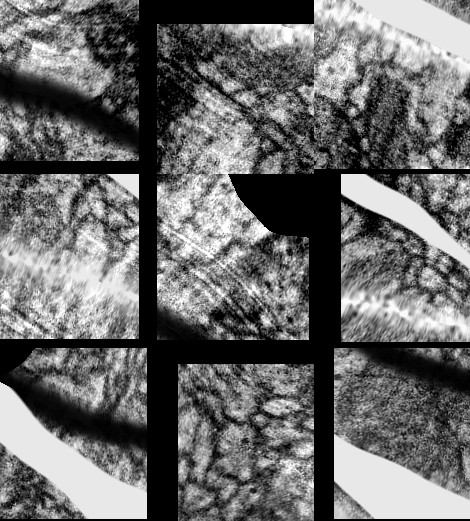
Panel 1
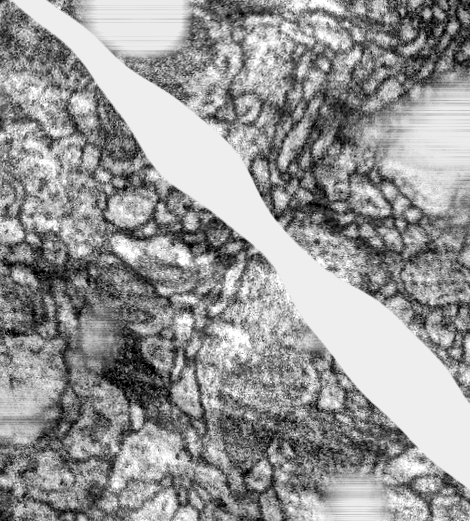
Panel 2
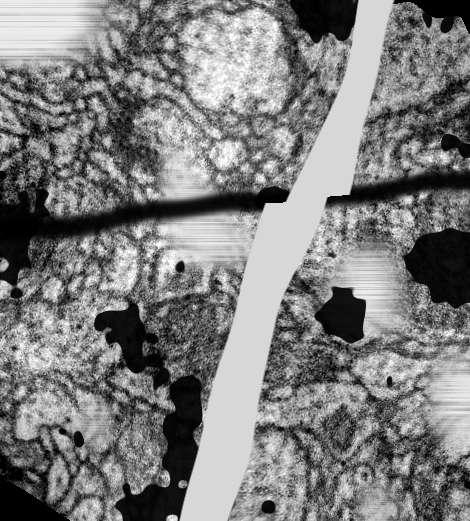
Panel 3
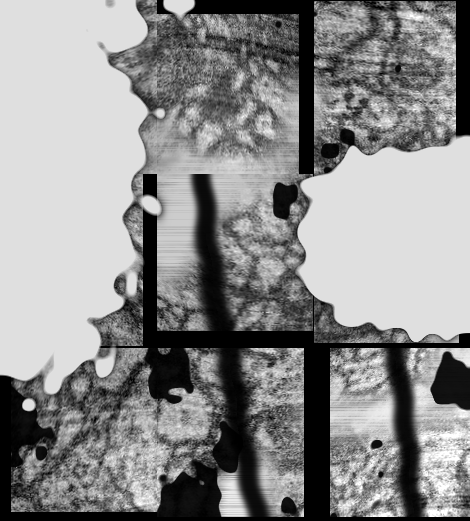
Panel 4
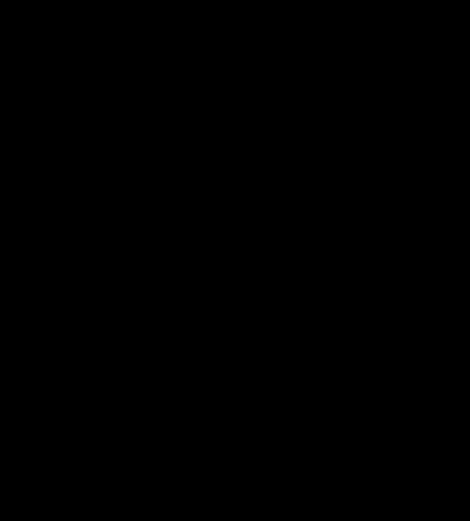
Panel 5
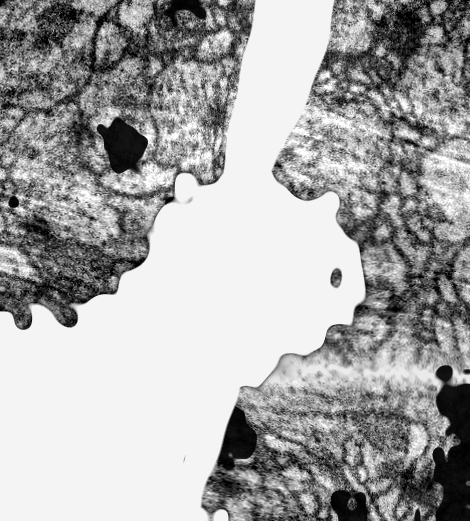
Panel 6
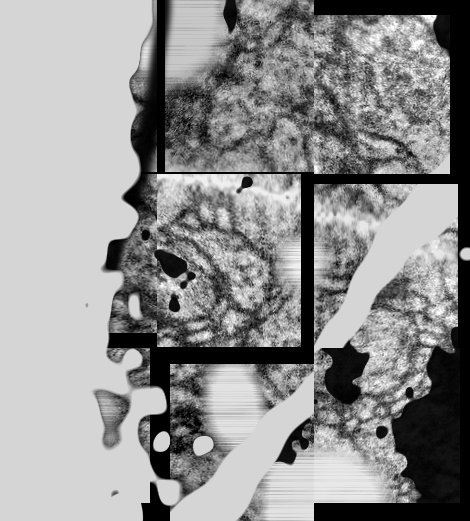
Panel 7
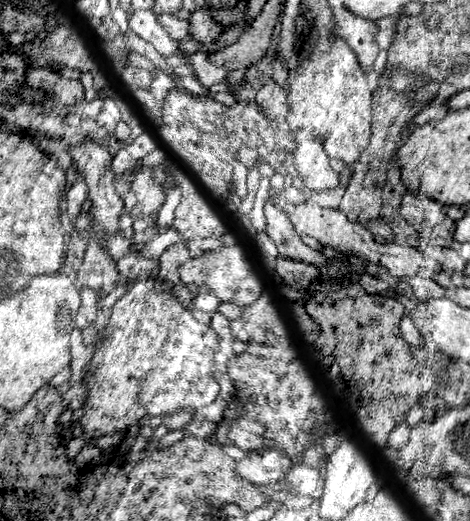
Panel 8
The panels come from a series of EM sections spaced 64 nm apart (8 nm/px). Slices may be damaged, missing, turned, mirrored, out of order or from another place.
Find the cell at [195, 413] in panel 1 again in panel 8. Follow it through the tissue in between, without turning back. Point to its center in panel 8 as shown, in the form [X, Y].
[461, 330]

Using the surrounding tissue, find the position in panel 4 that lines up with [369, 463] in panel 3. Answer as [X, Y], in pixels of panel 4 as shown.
[401, 118]

